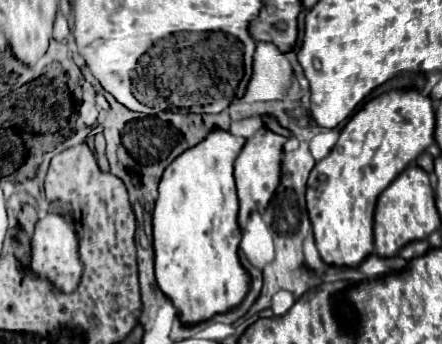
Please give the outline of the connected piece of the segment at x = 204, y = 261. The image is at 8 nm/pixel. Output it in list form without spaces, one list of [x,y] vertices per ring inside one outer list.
[[[213,130],[201,144],[185,150],[177,160],[173,160],[159,182],[159,196],[153,208],[155,278],[159,290],[173,302],[183,326],[193,326],[211,320],[217,314],[231,312],[247,298],[251,288],[251,274],[239,260],[241,226],[237,220],[239,202],[233,180],[233,162],[243,144],[245,138]]]

